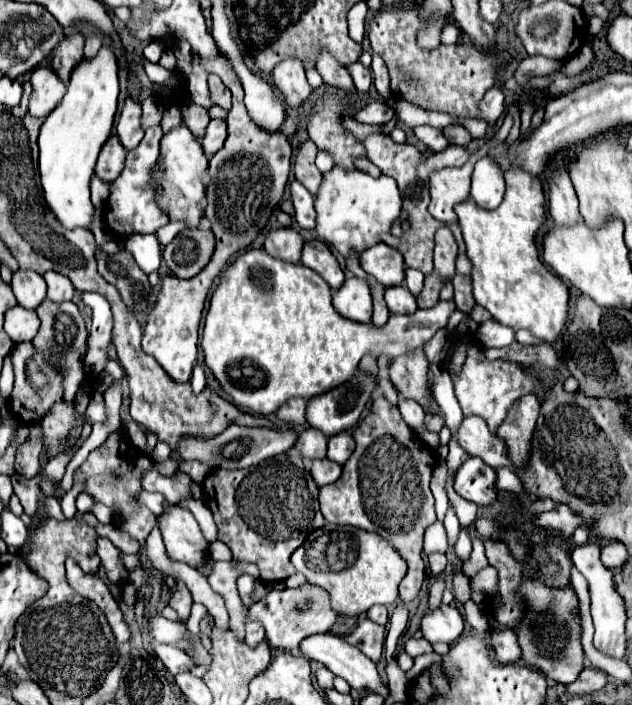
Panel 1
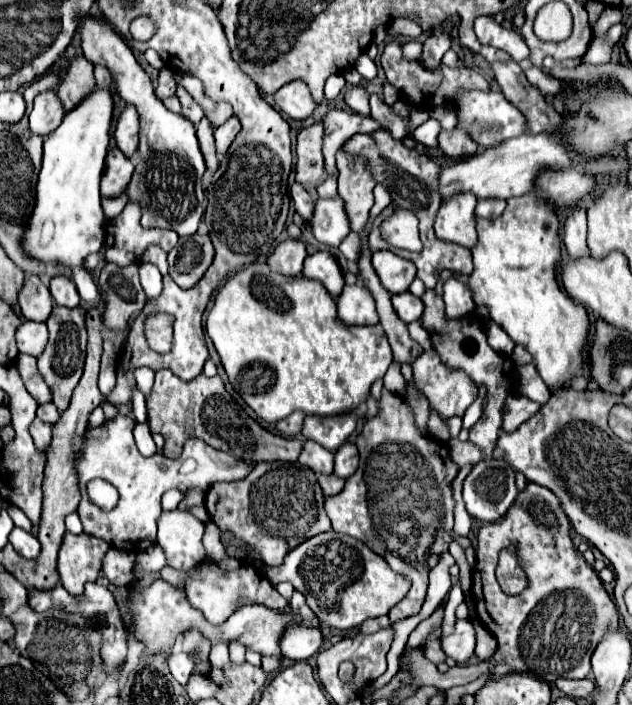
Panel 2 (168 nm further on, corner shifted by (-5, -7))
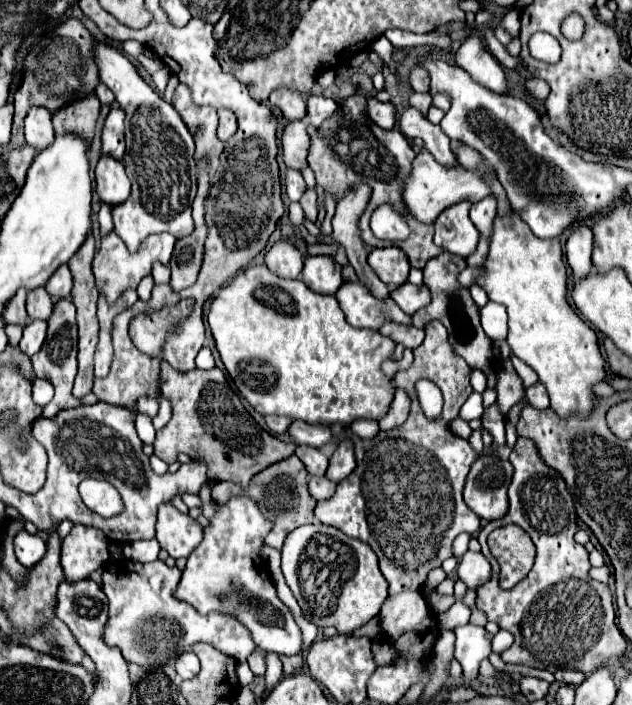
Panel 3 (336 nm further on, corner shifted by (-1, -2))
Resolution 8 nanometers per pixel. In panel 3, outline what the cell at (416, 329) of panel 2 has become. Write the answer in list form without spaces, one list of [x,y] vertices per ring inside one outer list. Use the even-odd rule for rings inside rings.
[[[344,282],[336,292],[336,300],[340,302],[346,322],[356,328],[378,330],[388,318],[398,324],[412,326],[412,318],[398,308],[394,300],[388,298],[386,304],[382,304],[362,282]]]

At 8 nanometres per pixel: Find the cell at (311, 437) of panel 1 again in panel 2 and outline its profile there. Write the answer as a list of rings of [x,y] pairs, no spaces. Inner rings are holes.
[[[306,441],[298,461],[302,465],[310,467],[316,475],[330,475],[332,467],[334,467],[334,453],[326,451],[324,447],[318,447],[318,443]]]

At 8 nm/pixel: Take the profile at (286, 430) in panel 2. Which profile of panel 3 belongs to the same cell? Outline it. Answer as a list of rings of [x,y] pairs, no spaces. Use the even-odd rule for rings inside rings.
[[[264,416],[264,420],[266,420],[266,424],[268,424],[268,428],[270,428],[270,432],[274,436],[286,434],[286,430],[288,430],[288,426],[292,422],[292,418],[282,418],[282,416]]]

